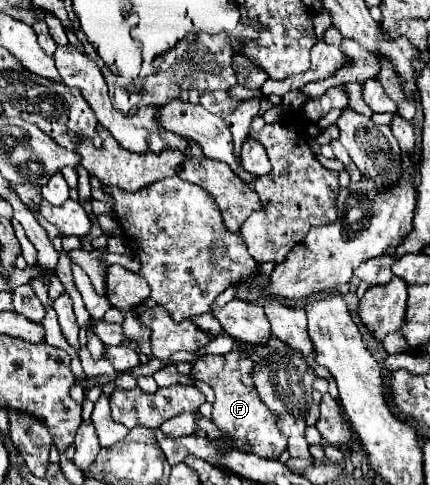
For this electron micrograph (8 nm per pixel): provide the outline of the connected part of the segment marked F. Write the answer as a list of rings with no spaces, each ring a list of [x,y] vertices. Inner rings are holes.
[[[233,349],[225,355],[203,355],[195,365],[191,375],[199,381],[205,381],[215,391],[213,401],[213,421],[219,429],[225,429],[233,435],[229,439],[235,447],[241,451],[253,451],[259,457],[275,459],[281,451],[285,451],[287,439],[279,433],[275,427],[275,415],[261,403],[251,379],[251,361],[245,359],[245,355],[239,349]]]

